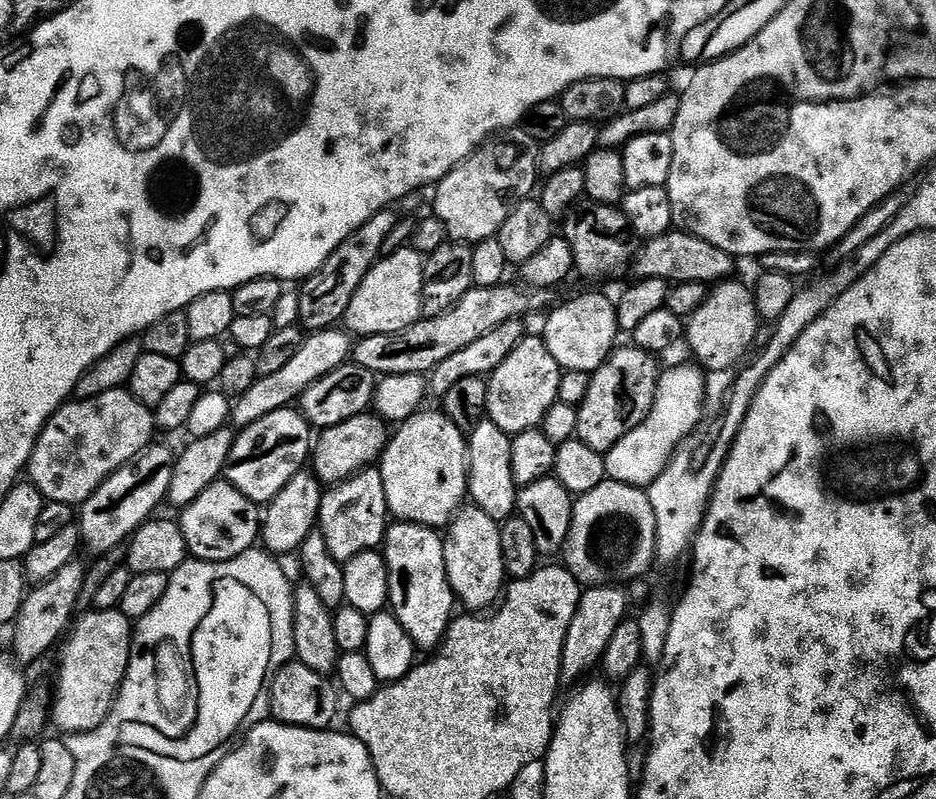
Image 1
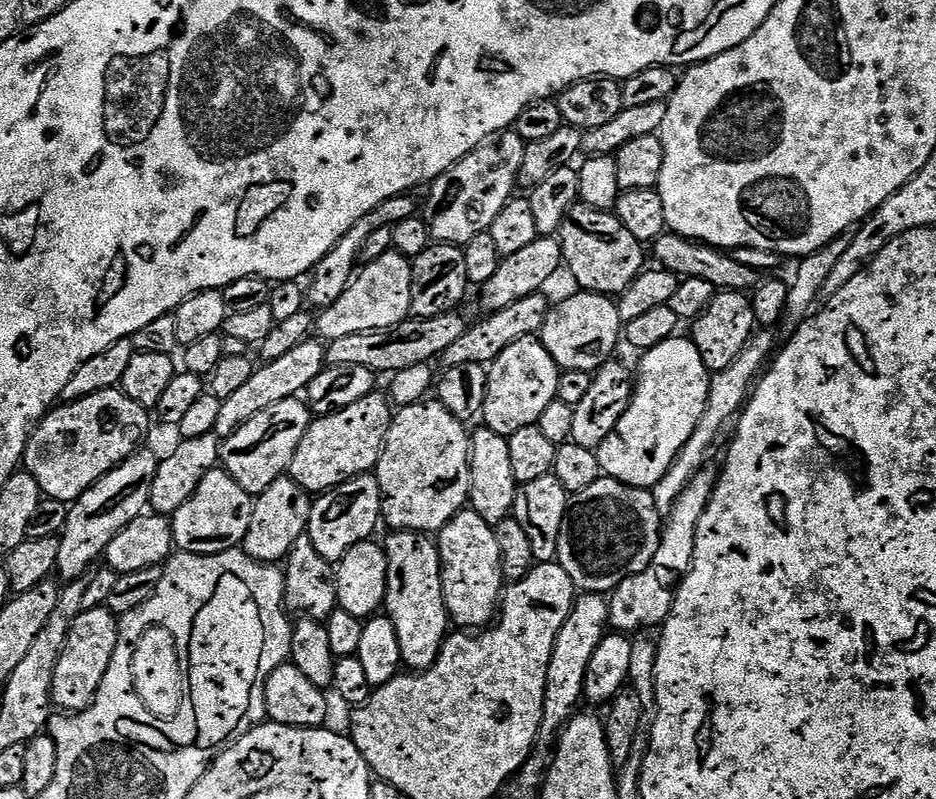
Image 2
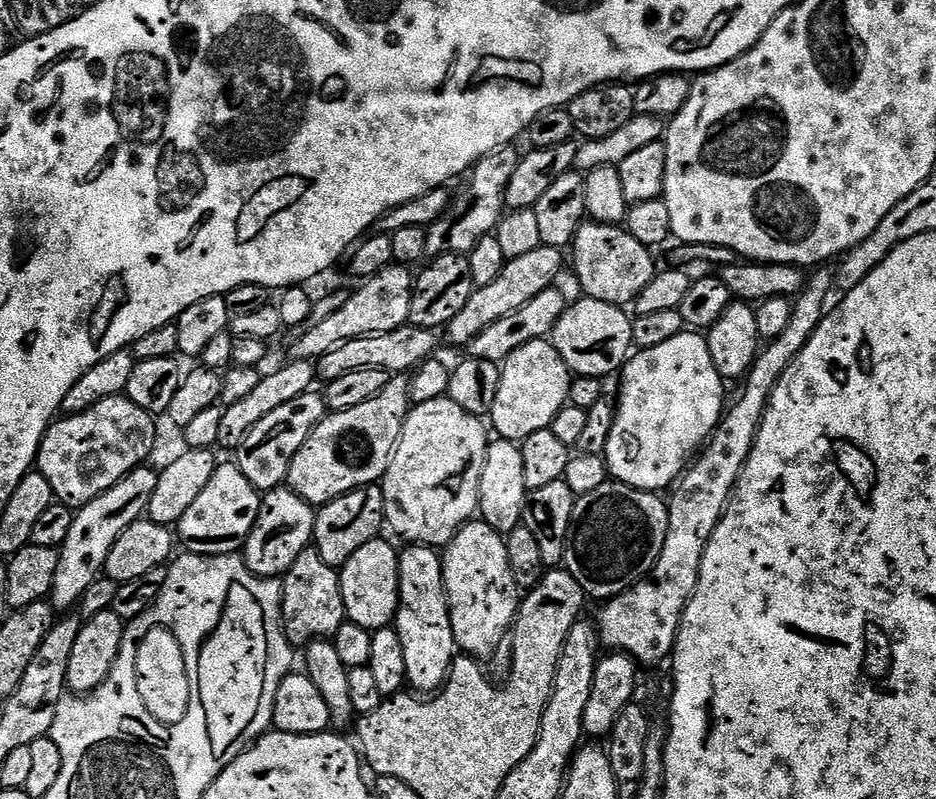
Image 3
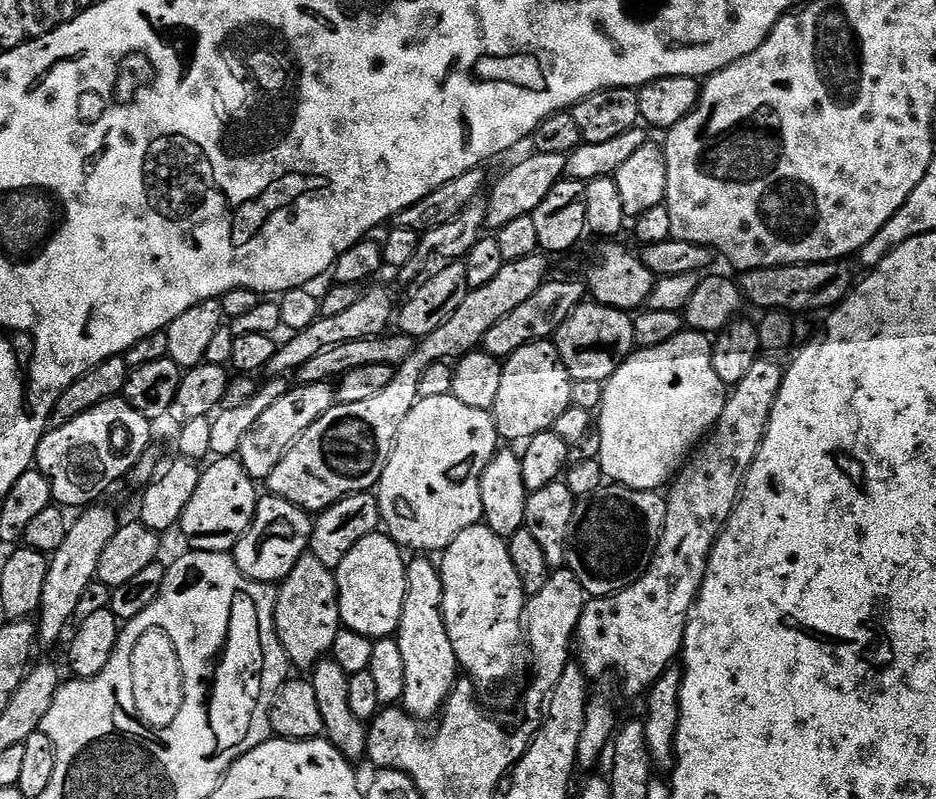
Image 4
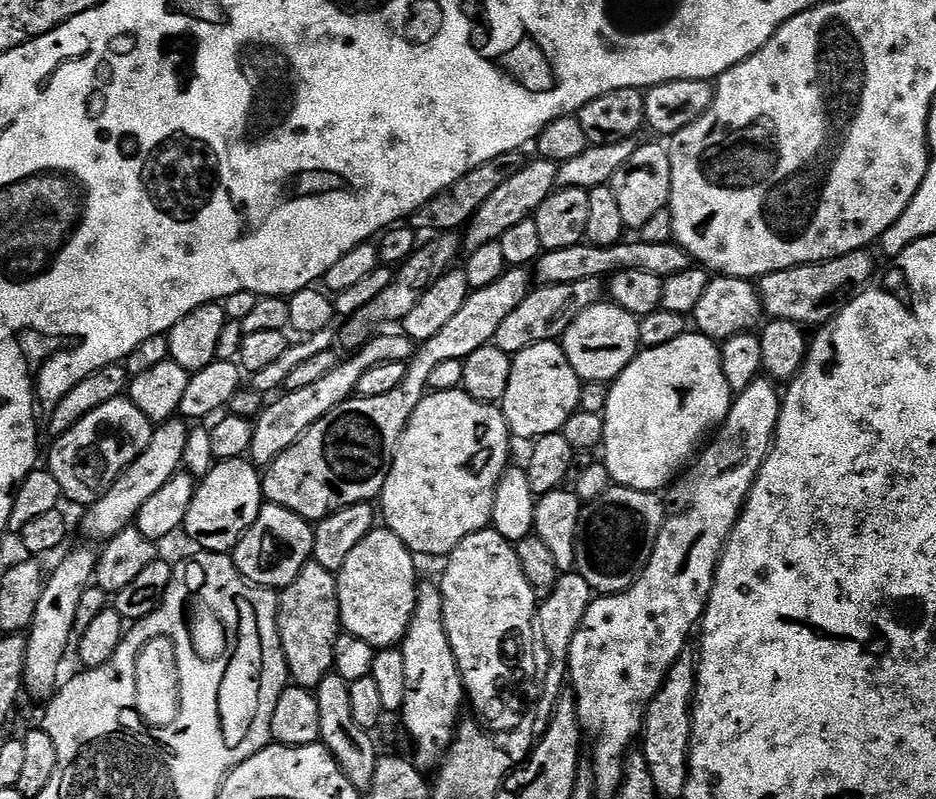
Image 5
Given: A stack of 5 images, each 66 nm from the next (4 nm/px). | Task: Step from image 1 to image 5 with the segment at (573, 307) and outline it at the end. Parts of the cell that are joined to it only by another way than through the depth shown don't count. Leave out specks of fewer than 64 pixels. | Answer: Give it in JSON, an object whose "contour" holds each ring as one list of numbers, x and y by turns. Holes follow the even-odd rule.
{"contour":[[601,302,582,310,574,322,564,331,562,347,570,366,581,381,598,380,611,382,630,366,630,362,641,351,638,334,639,319,611,302]]}

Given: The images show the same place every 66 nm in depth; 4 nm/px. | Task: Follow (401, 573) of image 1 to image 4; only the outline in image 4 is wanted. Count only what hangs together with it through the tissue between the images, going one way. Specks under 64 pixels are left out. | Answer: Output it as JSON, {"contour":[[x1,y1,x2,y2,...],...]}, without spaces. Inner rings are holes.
{"contour":[[412,558,407,561,406,602,402,606,400,631,395,637,402,650,402,662,406,662,406,690,402,707,413,720,425,722,439,717,452,687,458,679,458,665,454,646,450,646,450,634,446,634,442,614,442,578,440,569,428,558]]}

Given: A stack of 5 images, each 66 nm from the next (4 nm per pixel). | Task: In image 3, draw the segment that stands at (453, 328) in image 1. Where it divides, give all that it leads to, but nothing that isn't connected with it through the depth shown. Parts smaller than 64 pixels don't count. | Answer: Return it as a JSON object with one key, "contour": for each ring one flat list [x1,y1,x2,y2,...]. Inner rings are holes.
{"contour":[[407,323,403,328,390,330,386,334,354,338,350,342,338,345,315,361,316,375,321,381,327,382,334,378,342,378,342,374,350,374,350,370,363,368,381,368,389,374,408,374,435,353,432,351,436,348,436,336,437,333,431,328,416,328,413,324]]}

